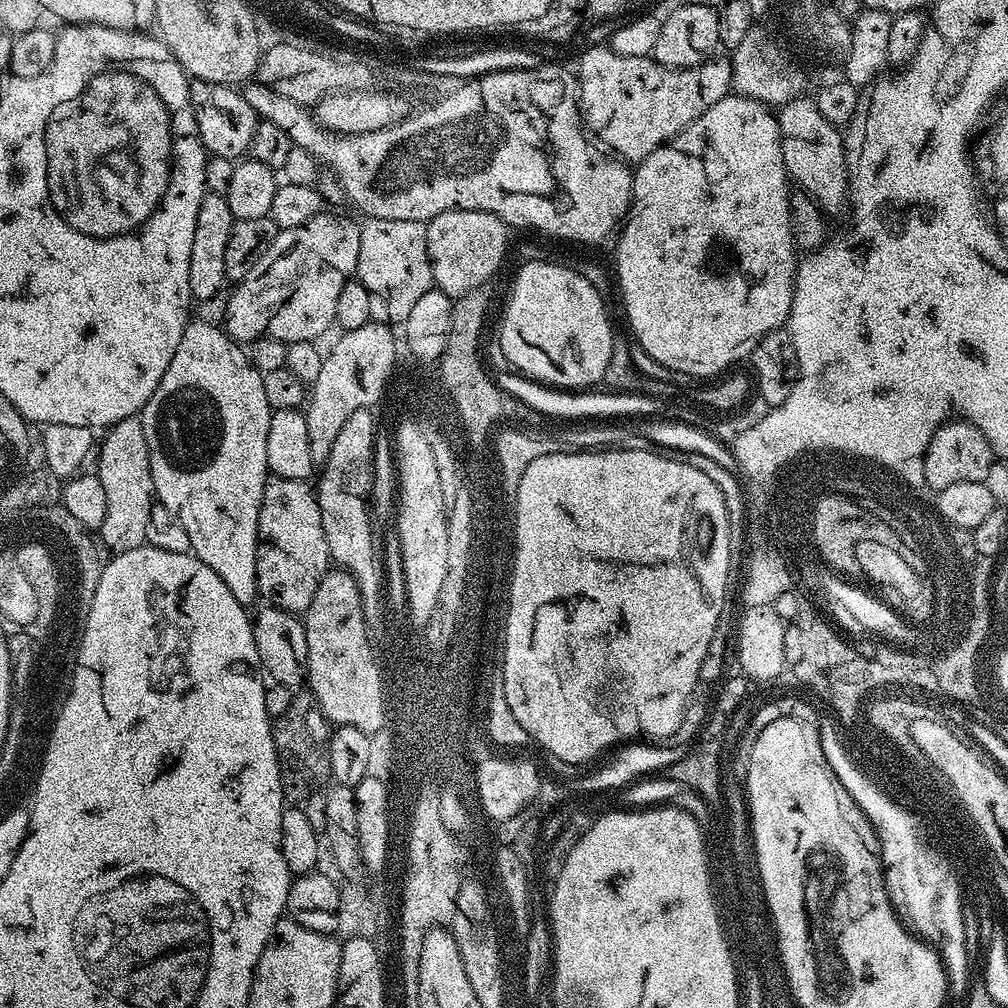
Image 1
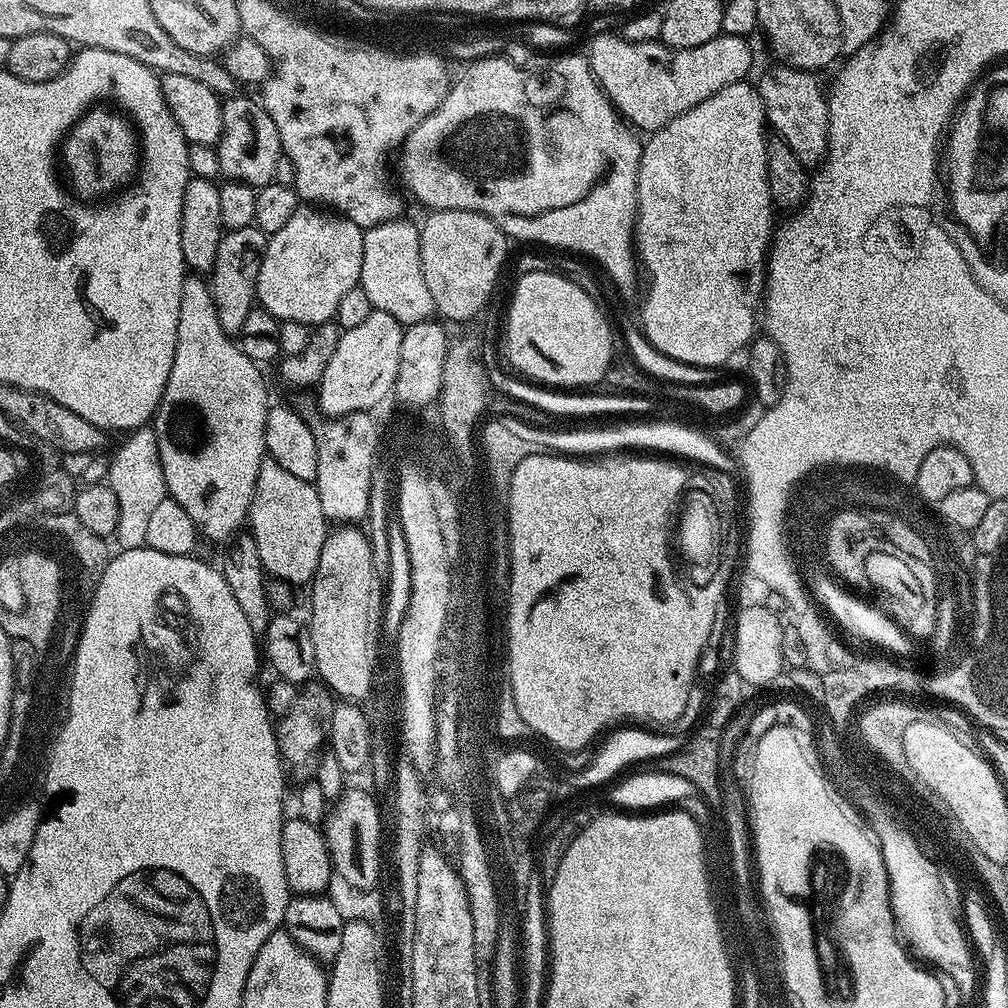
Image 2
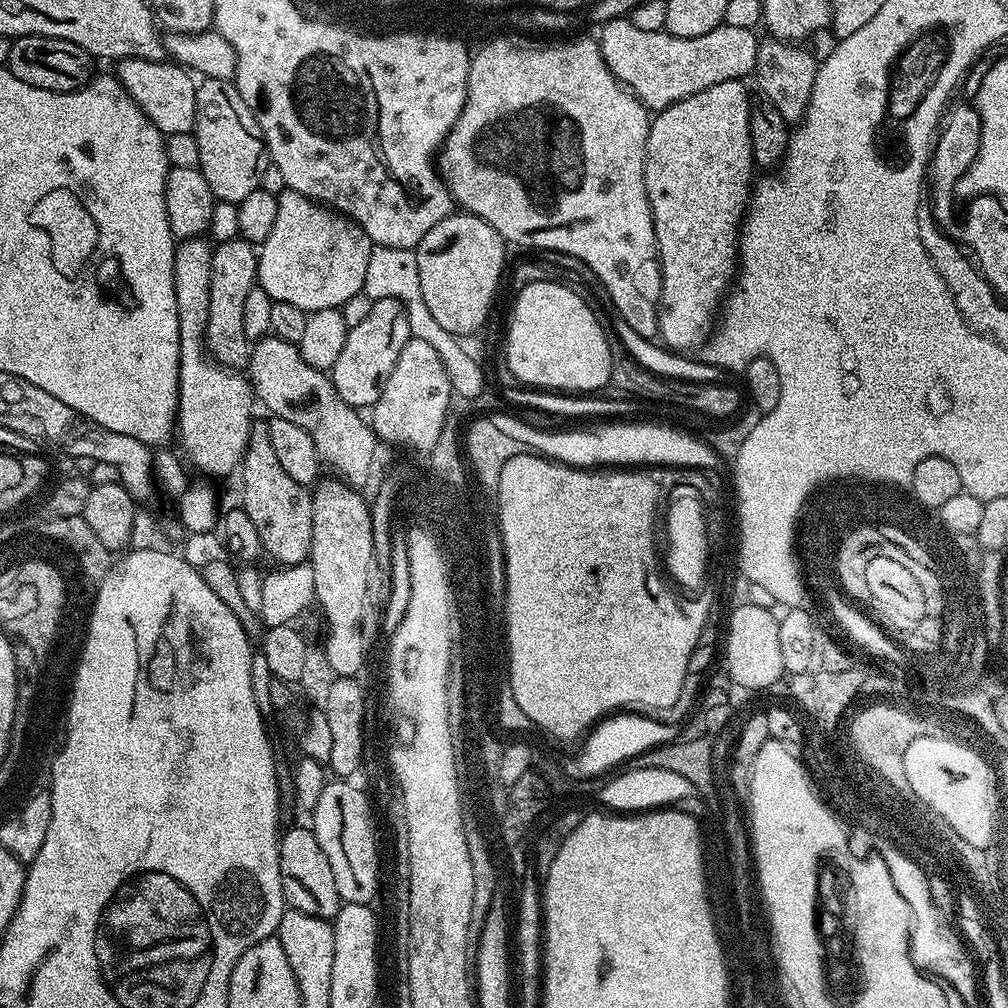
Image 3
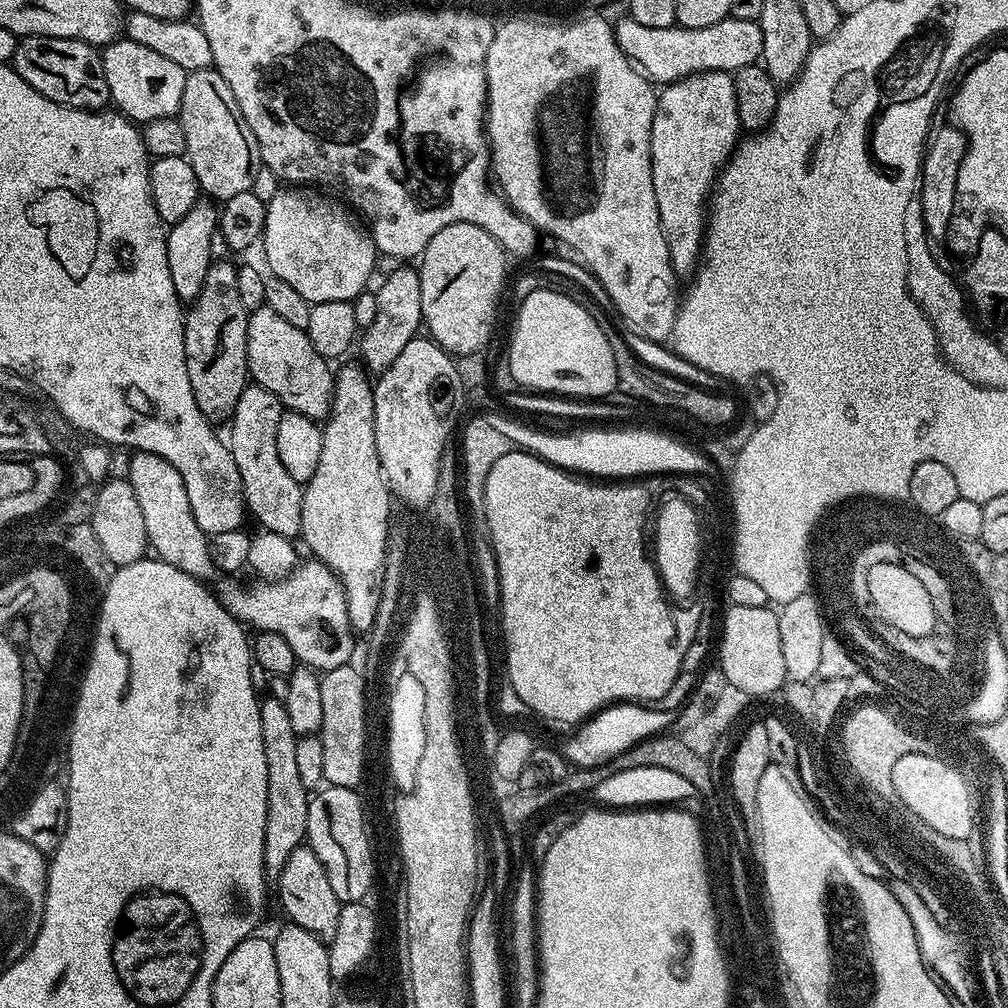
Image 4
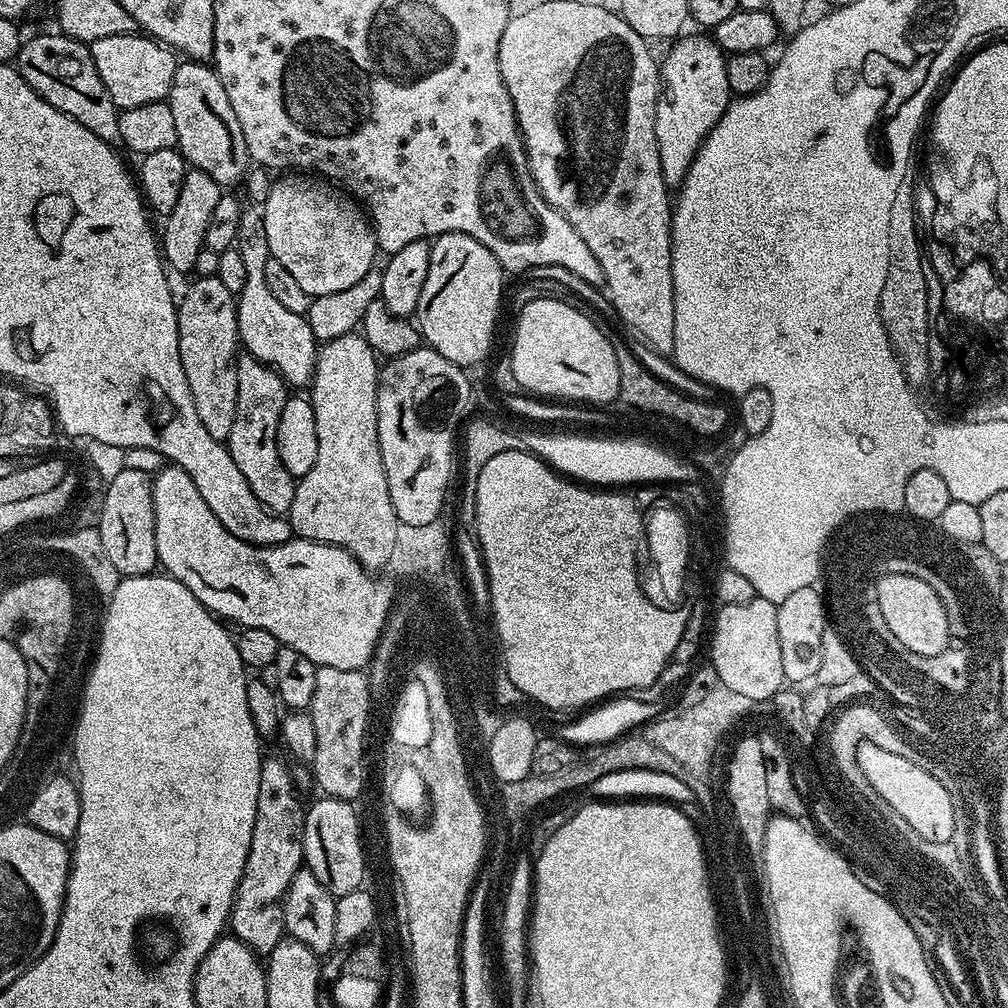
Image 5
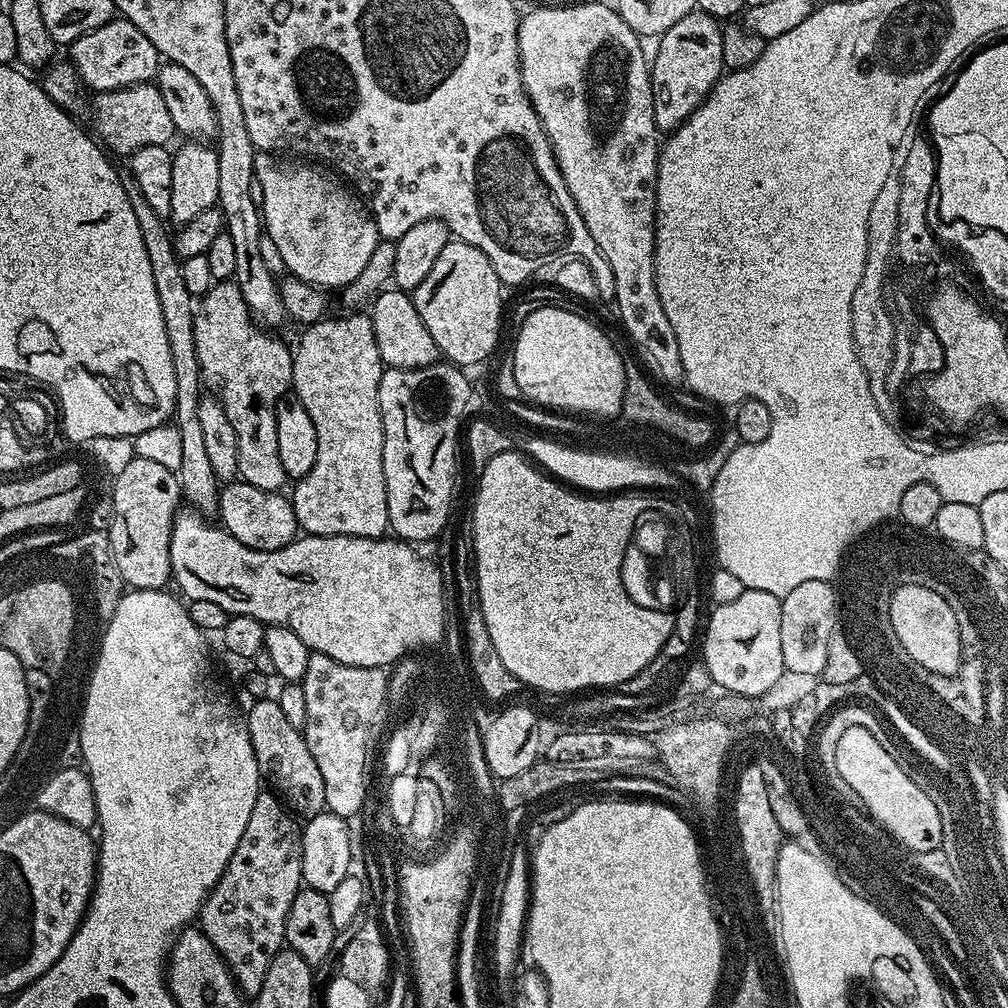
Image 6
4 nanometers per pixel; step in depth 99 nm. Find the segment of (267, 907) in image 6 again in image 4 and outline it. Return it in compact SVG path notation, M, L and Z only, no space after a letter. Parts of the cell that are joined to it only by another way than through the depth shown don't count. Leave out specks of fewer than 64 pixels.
M265 695L260 700L260 717L262 718L262 750L266 753L266 830L264 831L264 870L269 877L279 877L282 866L286 866L286 858L294 854L294 850L305 843L308 835L308 802L310 790L302 786L295 753L297 734L290 718L286 715L286 706L278 698Z

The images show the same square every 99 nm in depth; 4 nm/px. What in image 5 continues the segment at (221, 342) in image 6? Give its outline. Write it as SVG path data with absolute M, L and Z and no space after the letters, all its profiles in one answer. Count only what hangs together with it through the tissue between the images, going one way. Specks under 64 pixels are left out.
M244 354L237 359L238 370L238 402L234 426L230 426L230 434L226 447L230 458L234 458L234 466L242 470L242 478L246 478L246 486L262 502L262 506L273 514L287 514L294 502L296 480L282 466L282 458L278 458L278 418L282 418L282 406L286 406L290 395L289 385L272 368L267 368L252 356Z

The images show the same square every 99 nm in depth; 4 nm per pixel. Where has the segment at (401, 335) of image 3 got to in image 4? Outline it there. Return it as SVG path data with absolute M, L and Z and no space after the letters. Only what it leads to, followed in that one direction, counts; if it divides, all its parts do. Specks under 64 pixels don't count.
M396 266L396 269L380 284L380 289L375 289L376 309L374 310L374 322L370 322L368 328L363 329L358 340L360 348L359 359L363 367L369 373L379 374L385 372L402 354L406 342L417 339L422 328L422 282L420 273L412 266Z

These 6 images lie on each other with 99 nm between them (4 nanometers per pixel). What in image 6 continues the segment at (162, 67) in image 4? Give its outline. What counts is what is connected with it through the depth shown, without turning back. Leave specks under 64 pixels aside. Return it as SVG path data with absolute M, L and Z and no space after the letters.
M114 18L94 31L87 32L85 36L79 36L70 45L70 52L70 61L77 75L89 89L92 87L93 93L149 83L162 63L161 54L154 42L150 42L150 38L146 38L146 34L142 34L134 22L123 18Z

